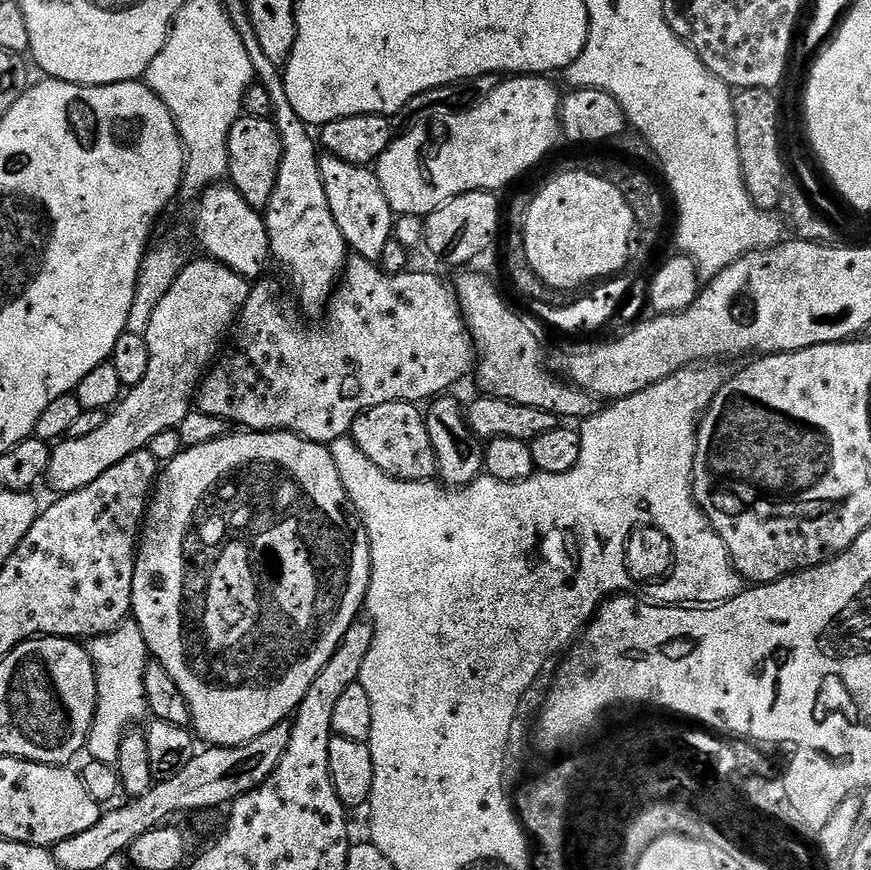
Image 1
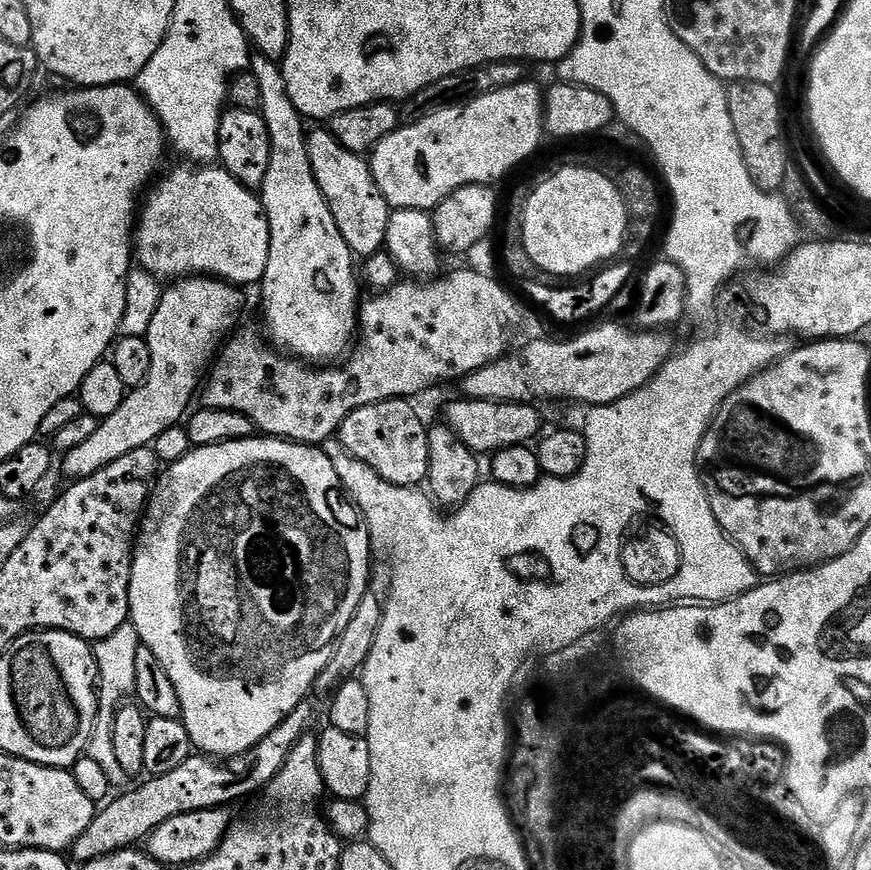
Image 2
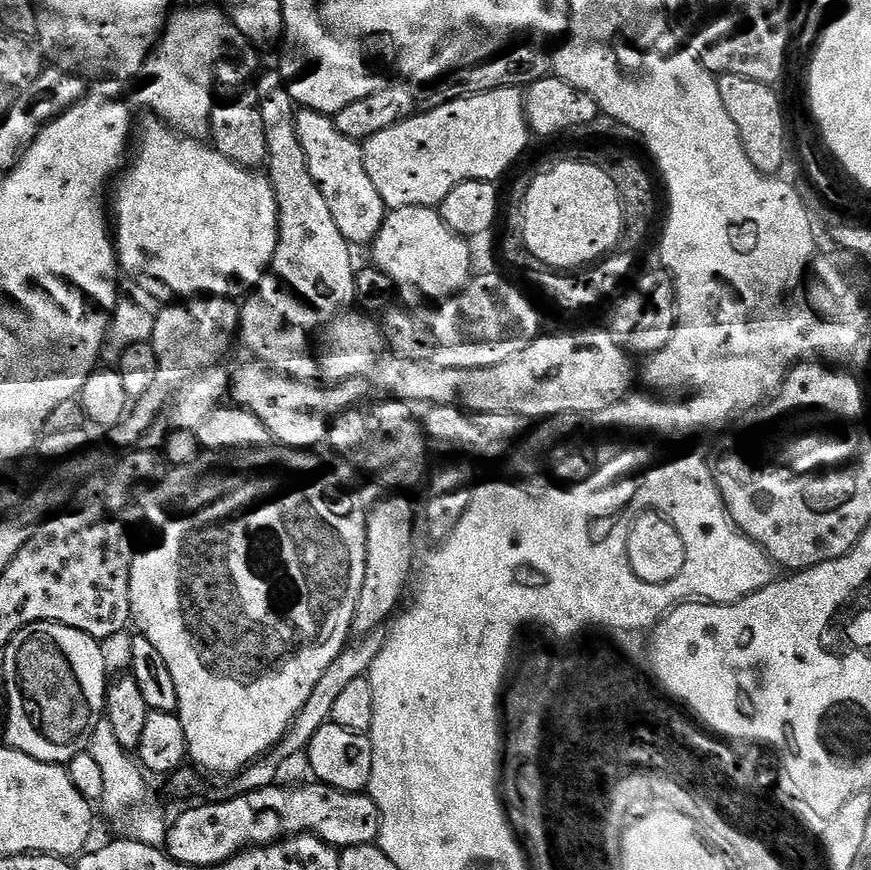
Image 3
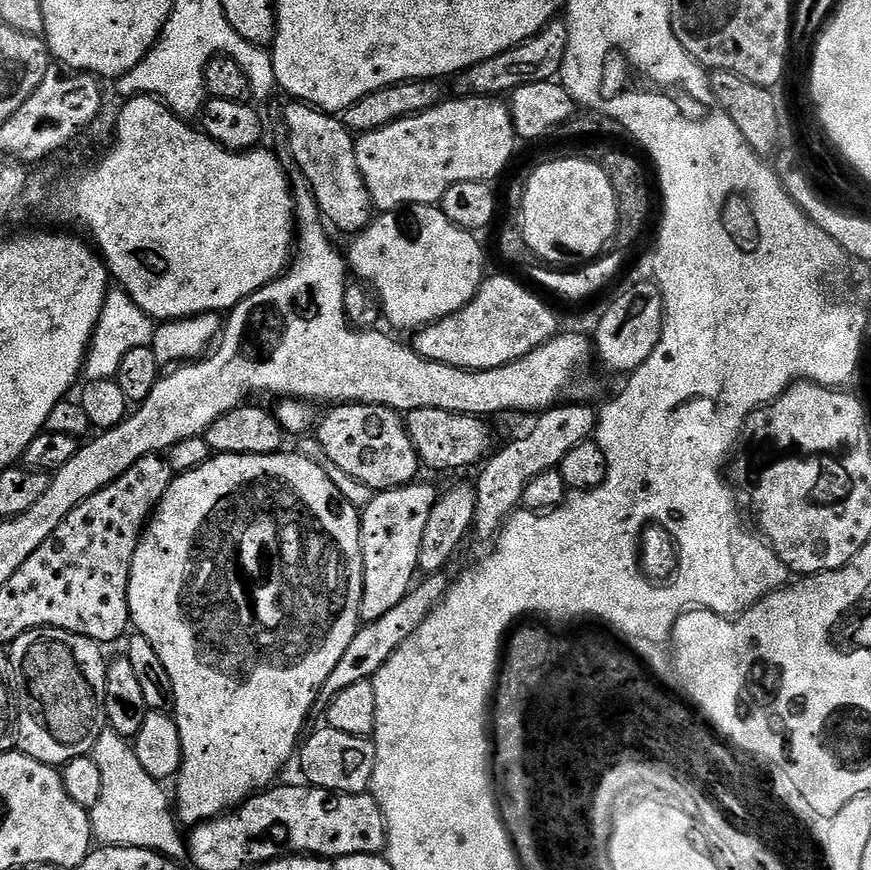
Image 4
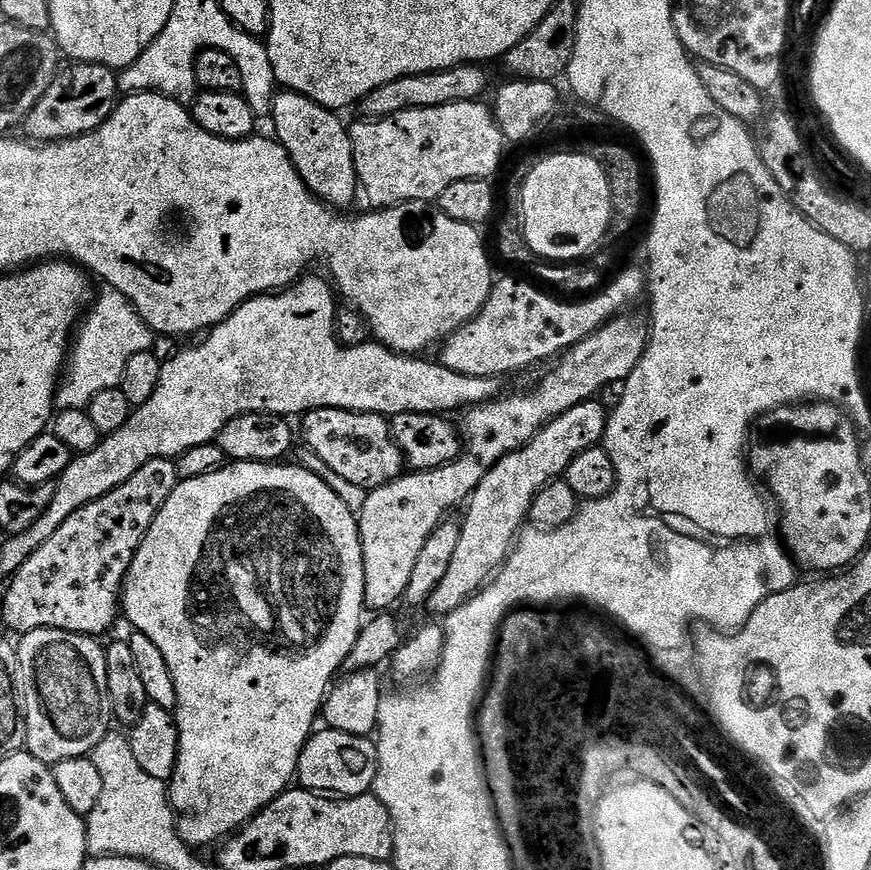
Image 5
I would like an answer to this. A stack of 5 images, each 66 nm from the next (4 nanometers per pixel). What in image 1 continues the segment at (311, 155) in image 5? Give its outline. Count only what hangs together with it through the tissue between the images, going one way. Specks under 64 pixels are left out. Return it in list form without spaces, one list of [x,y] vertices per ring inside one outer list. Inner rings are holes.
[[[324,154],[320,157],[320,173],[322,186],[326,186],[326,202],[330,202],[330,214],[334,214],[334,222],[338,222],[338,230],[342,230],[349,249],[357,256],[379,261],[382,246],[394,236],[394,213],[390,202],[386,202],[386,194],[382,194],[375,171]]]

